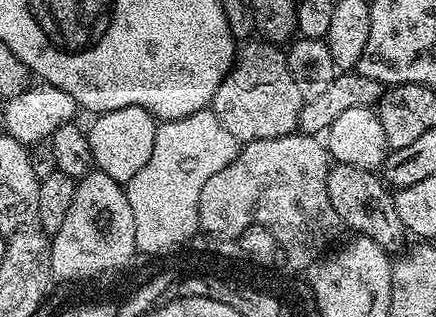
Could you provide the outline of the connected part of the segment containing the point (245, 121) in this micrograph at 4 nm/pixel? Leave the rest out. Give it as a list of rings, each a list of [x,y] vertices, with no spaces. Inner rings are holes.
[[[267,41],[252,42],[245,42],[239,48],[232,70],[228,72],[222,85],[218,85],[210,104],[210,109],[216,114],[218,121],[222,121],[222,125],[241,144],[282,139],[293,134],[299,128],[300,114],[306,102],[305,92],[301,91],[298,81],[294,81],[288,68],[287,54],[277,44]]]

